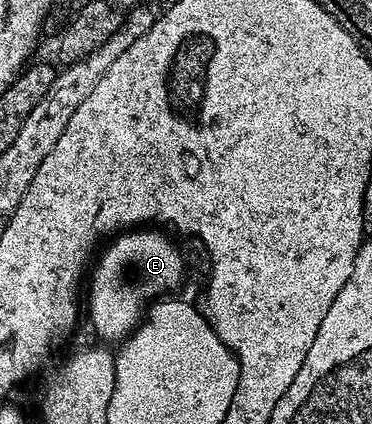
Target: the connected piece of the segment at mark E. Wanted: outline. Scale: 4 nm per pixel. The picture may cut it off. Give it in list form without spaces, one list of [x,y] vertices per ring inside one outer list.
[[[136,228],[131,232],[121,232],[115,235],[99,251],[98,257],[91,267],[90,281],[86,286],[86,294],[88,290],[88,314],[92,317],[92,326],[96,329],[97,336],[105,338],[108,342],[116,344],[126,339],[141,321],[142,311],[145,309],[146,303],[157,296],[167,295],[169,293],[167,290],[174,289],[184,278],[184,258],[180,255],[179,248],[166,235],[155,234],[152,230],[155,229]]]

